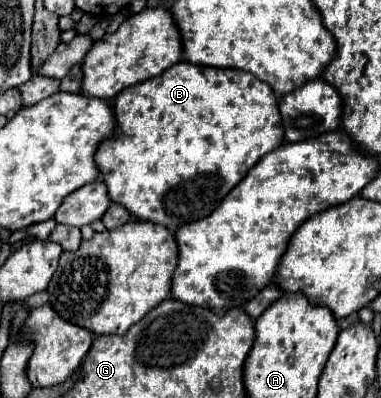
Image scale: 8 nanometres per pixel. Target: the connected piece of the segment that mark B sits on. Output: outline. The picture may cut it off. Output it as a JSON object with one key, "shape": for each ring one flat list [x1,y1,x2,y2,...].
{"shape":[[186,60,174,64,160,76,154,76,146,82,140,82,136,86,130,86,122,90,116,98,114,104,114,114,116,114,116,132,112,138,104,140,96,152,96,164,100,172,104,174,104,184,108,186,108,194,116,204,122,204,128,208,138,220,148,220,156,224,164,224,172,232,176,232,184,224,192,224,196,220,202,220,204,216,212,214,220,202,226,198,226,194,246,176,246,172,268,152,276,150,284,142,284,126,278,110,278,98,272,92,268,84,264,84,260,78,252,76,250,72,236,70,236,68,212,68,212,66,200,66,200,64,190,64]]}

